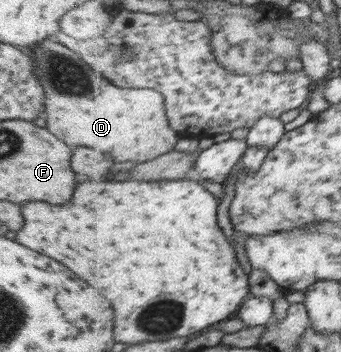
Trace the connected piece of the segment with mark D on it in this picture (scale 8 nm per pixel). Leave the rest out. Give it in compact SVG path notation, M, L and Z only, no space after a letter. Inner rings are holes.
M68 37L60 38L60 43L42 41L31 48L20 48L22 53L31 57L33 71L39 79L43 89L43 111L45 127L52 135L56 135L66 145L82 145L90 147L94 151L110 153L118 161L150 161L160 155L172 152L174 145L184 135L172 129L171 121L167 116L166 101L164 94L157 89L148 88L123 88L113 84L102 73L100 77L90 75L88 62L85 56L79 56L80 39Z

